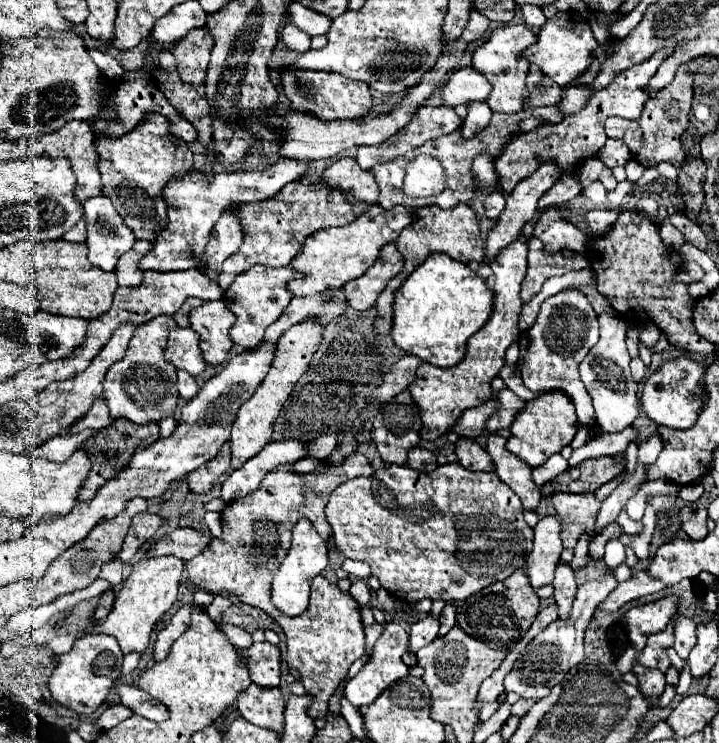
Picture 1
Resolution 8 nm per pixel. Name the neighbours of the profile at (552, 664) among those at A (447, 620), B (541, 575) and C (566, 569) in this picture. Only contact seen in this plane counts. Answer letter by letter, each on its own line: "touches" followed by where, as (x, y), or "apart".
A: apart
B: apart
C: touches (571, 605)

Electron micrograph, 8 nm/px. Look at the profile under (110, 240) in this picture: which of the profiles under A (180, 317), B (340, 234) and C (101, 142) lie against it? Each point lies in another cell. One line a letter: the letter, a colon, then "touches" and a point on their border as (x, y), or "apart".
A: apart
B: apart
C: touches (119, 215)

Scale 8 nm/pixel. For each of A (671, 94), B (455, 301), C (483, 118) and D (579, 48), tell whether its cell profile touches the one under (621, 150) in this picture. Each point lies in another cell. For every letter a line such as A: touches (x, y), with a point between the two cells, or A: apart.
A: touches (624, 143)
B: apart
C: apart
D: apart

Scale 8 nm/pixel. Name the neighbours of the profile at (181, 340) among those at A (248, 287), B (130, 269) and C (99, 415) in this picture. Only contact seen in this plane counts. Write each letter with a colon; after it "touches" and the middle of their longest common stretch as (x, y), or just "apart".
A: apart
B: apart
C: apart

